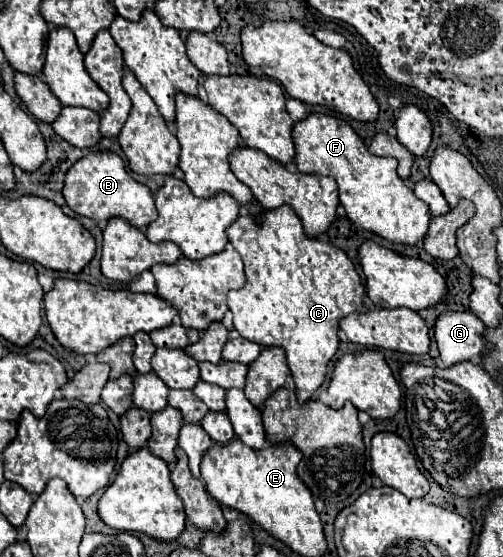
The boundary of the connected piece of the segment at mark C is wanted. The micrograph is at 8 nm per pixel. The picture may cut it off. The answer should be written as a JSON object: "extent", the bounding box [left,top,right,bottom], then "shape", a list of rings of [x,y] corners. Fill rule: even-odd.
{"extent":[227,204,365,402],"shape":[[[283,204],[275,210],[263,210],[257,218],[249,214],[239,216],[227,228],[227,238],[241,254],[247,276],[245,286],[239,290],[231,290],[227,298],[229,310],[233,312],[235,330],[243,338],[257,342],[259,346],[281,346],[285,350],[287,364],[297,386],[297,398],[299,402],[305,402],[323,384],[327,364],[337,352],[339,320],[345,314],[365,310],[361,302],[365,286],[347,254],[323,238],[307,236],[299,216],[291,210],[289,204]]]}

